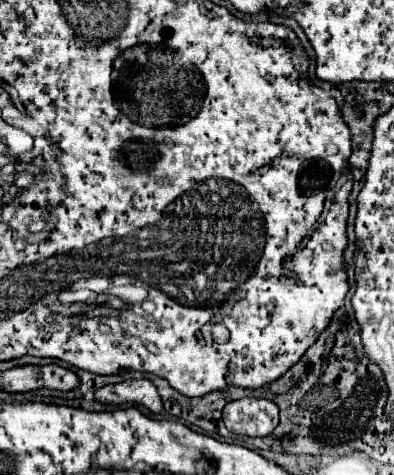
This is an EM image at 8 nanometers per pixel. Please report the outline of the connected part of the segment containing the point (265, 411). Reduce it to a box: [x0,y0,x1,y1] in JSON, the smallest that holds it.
[222,398,278,436]

